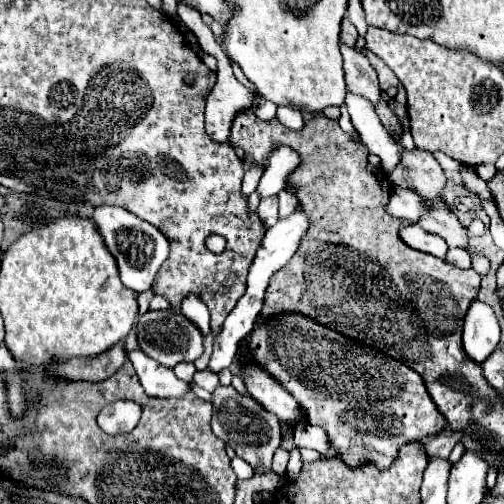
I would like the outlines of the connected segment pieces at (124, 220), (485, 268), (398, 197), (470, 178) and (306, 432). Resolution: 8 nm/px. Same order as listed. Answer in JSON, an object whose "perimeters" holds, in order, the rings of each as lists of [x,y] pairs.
{"perimeters":[[[[95,207],[95,213],[91,219],[97,223],[97,229],[105,241],[105,247],[109,249],[109,253],[115,257],[119,265],[123,285],[137,293],[147,291],[153,285],[153,279],[159,267],[169,257],[167,237],[151,223],[145,223],[143,219],[135,217],[131,211],[123,207]]],[[[471,255],[471,267],[481,275],[481,277],[485,277],[487,273],[489,273],[489,269],[491,269],[491,263],[489,263],[489,259],[485,257],[485,255]]],[[[394,189],[387,203],[387,209],[389,215],[415,223],[425,211],[425,201],[410,189]]],[[[465,167],[461,169],[461,175],[463,175],[465,189],[467,189],[469,193],[473,193],[473,195],[479,195],[479,197],[483,197],[483,199],[489,199],[489,201],[493,201],[491,193],[489,193],[489,189],[487,189],[487,183],[485,183],[483,179],[477,179],[477,177],[475,177],[473,173],[469,173]]],[[[297,425],[295,427],[295,445],[297,447],[311,447],[324,458],[332,458],[336,455],[333,454],[323,429],[313,427],[313,425]]]]}

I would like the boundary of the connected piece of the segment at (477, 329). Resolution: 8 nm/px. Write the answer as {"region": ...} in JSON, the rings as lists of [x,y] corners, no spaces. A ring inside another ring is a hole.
{"region":[[[479,299],[471,301],[463,321],[463,349],[473,361],[481,363],[497,349],[497,343],[499,323],[493,309]]]}

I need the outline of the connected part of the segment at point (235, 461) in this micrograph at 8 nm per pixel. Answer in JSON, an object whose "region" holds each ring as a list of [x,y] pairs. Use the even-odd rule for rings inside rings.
{"region":[[[233,457],[231,459],[231,465],[233,465],[233,471],[235,471],[235,475],[239,477],[239,479],[251,479],[253,477],[253,469],[251,469],[251,465],[245,461],[245,459],[241,459],[241,457]]]}

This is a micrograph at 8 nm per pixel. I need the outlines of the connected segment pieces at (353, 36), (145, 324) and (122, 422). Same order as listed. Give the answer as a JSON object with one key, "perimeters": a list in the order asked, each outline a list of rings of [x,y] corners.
{"perimeters":[[[[345,17],[343,23],[341,23],[341,43],[345,43],[345,45],[355,48],[358,37],[359,35],[357,29],[355,29],[355,25]]],[[[147,311],[139,317],[137,325],[137,343],[143,353],[147,353],[151,359],[155,359],[159,365],[173,369],[177,363],[193,363],[203,353],[203,335],[199,329],[185,319],[181,313],[173,311]]],[[[121,401],[121,407],[111,405],[101,413],[99,425],[109,435],[121,435],[121,433],[127,433],[127,431],[135,429],[135,425],[139,421],[139,415],[141,415],[141,409],[139,409],[137,403]]]]}

